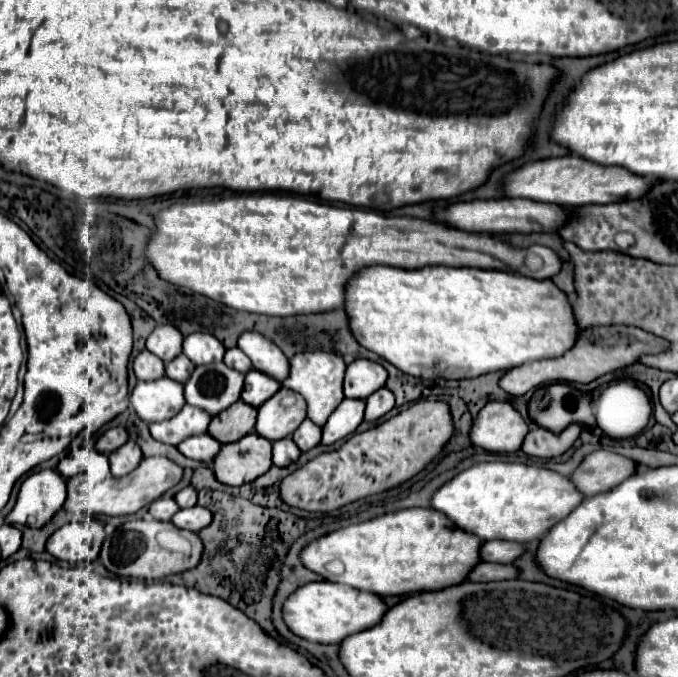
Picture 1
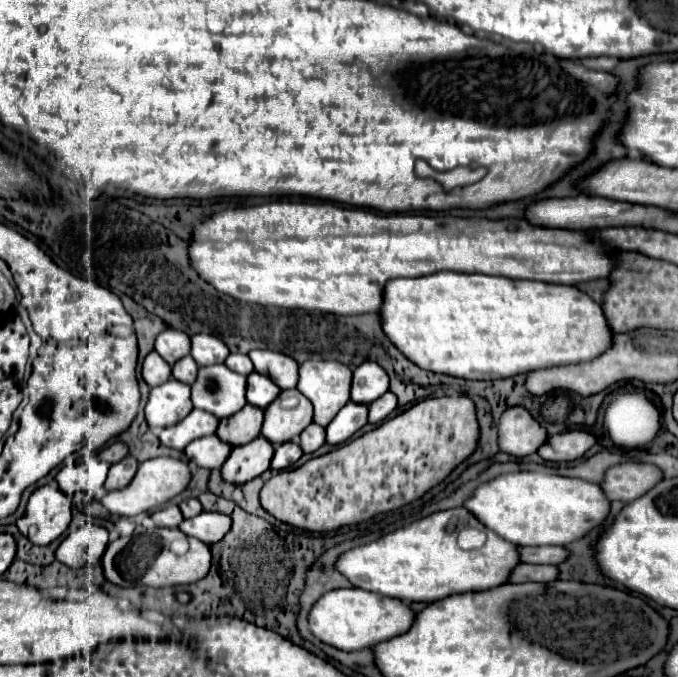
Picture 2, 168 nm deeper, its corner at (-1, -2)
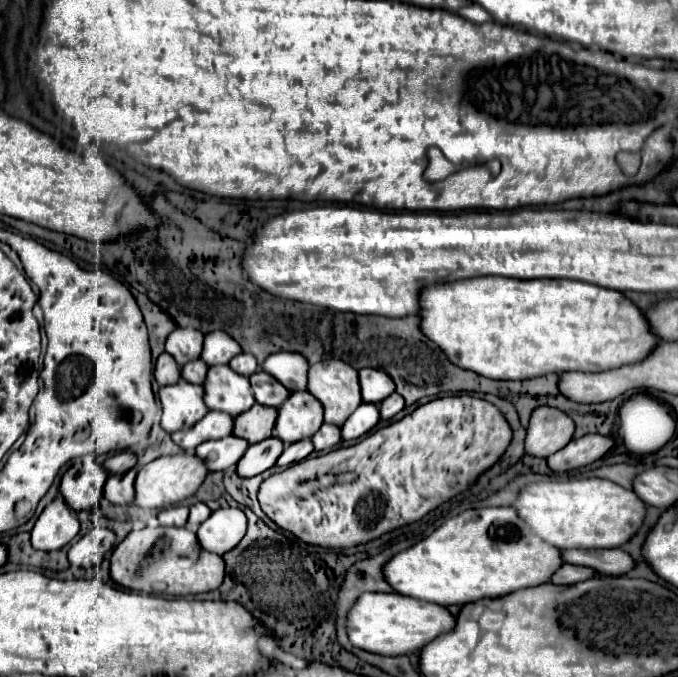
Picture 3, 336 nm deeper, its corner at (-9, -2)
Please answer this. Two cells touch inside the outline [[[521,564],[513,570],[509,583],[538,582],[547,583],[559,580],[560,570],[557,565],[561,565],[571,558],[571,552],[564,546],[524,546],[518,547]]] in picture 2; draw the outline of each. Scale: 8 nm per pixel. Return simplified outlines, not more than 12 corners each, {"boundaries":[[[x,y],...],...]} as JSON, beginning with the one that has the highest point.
{"boundaries":[[[564,546],[518,547],[521,563],[561,565],[571,558]],[[521,563],[509,583],[559,580],[557,565]]]}

